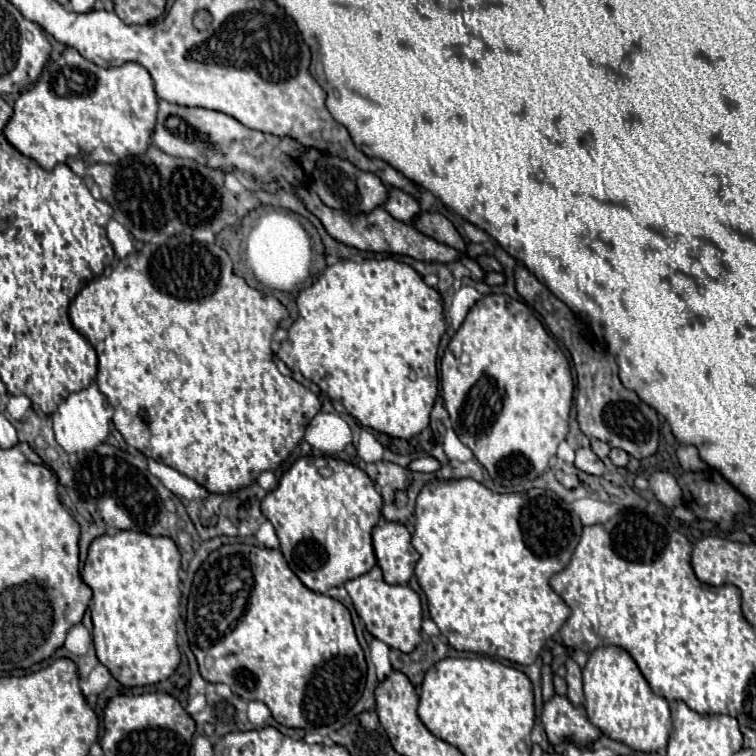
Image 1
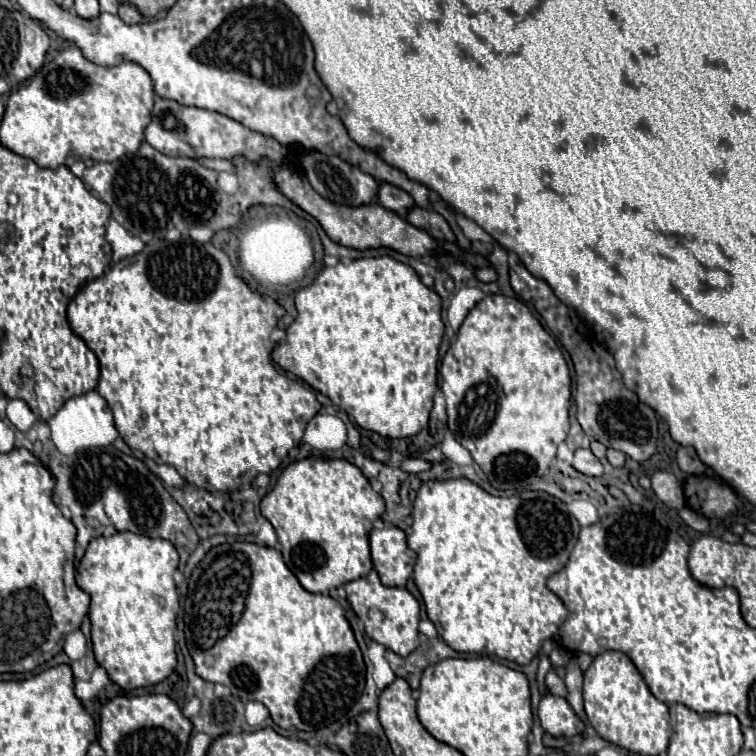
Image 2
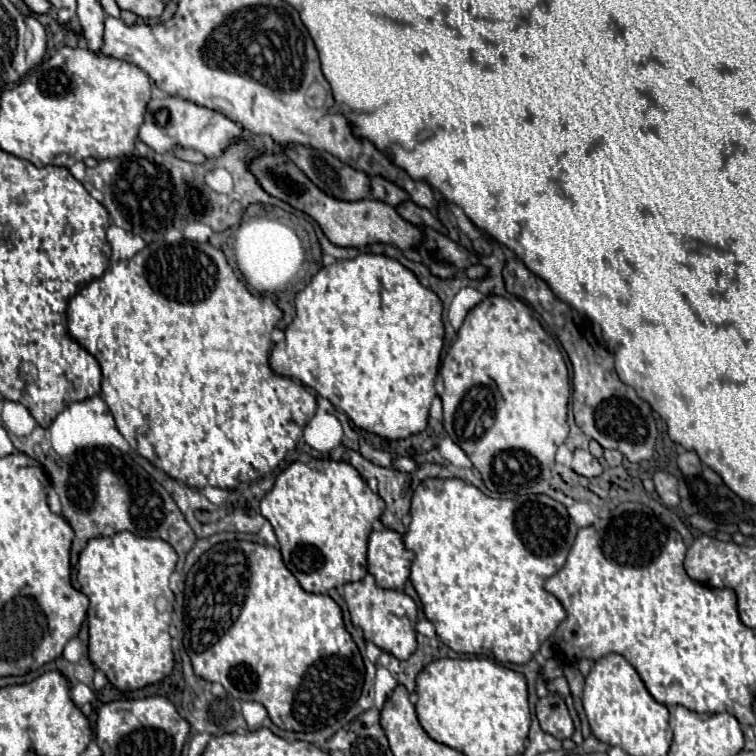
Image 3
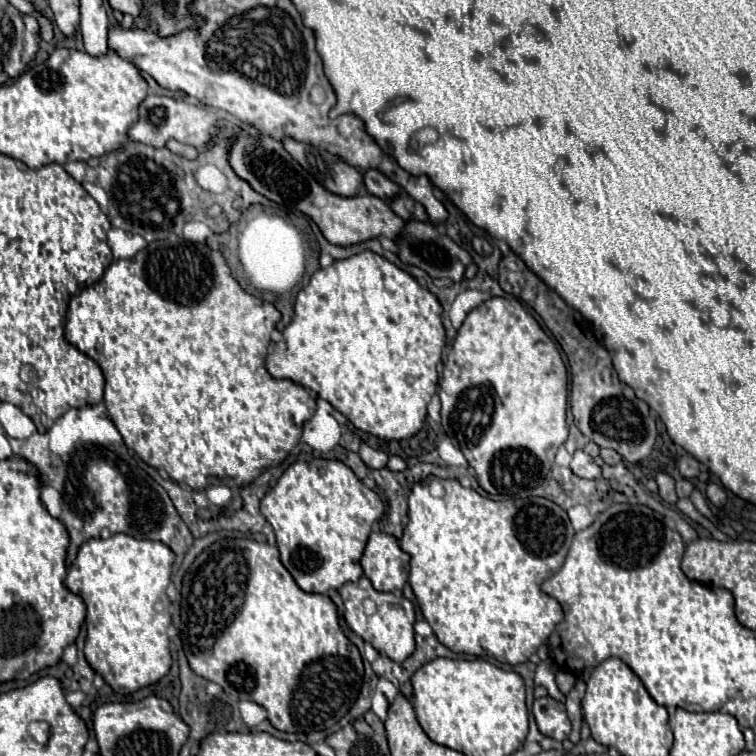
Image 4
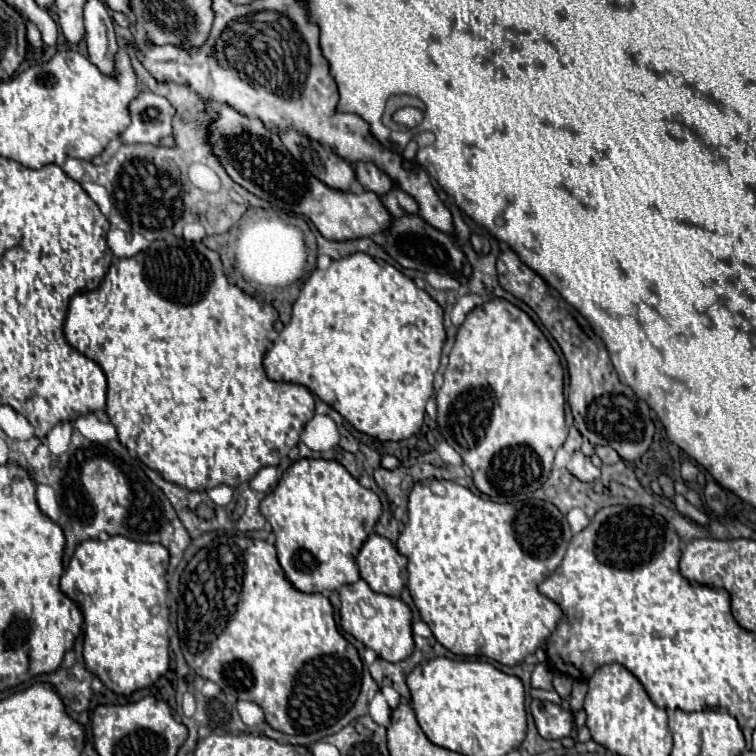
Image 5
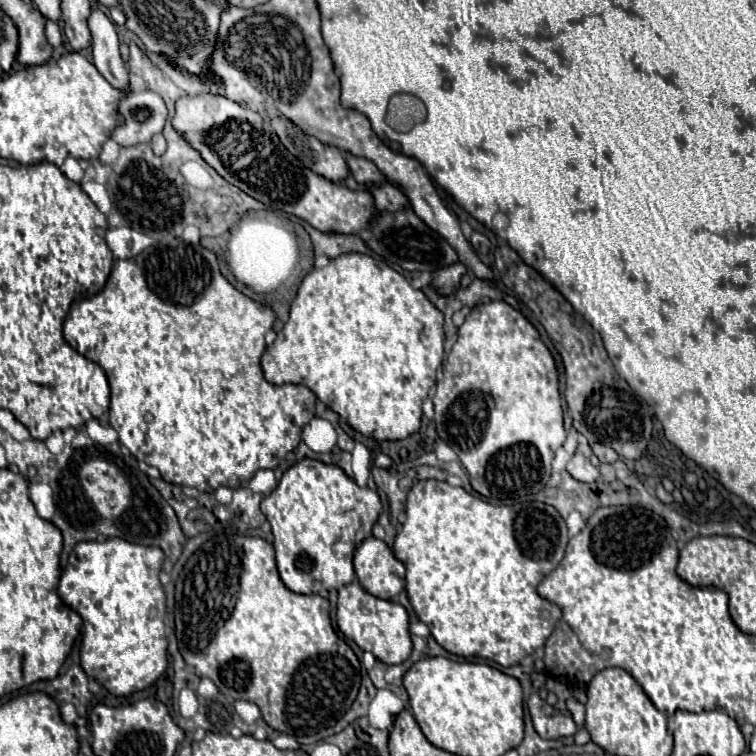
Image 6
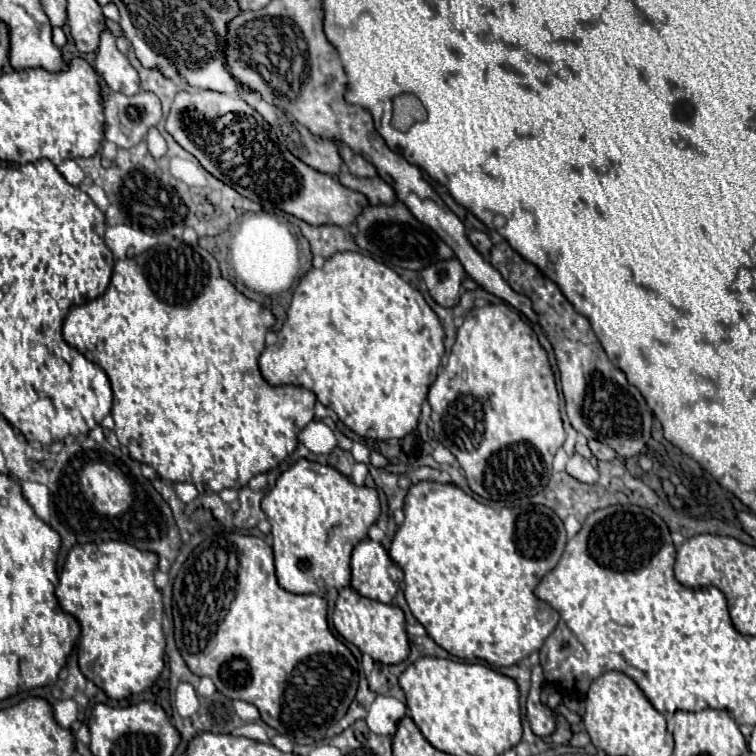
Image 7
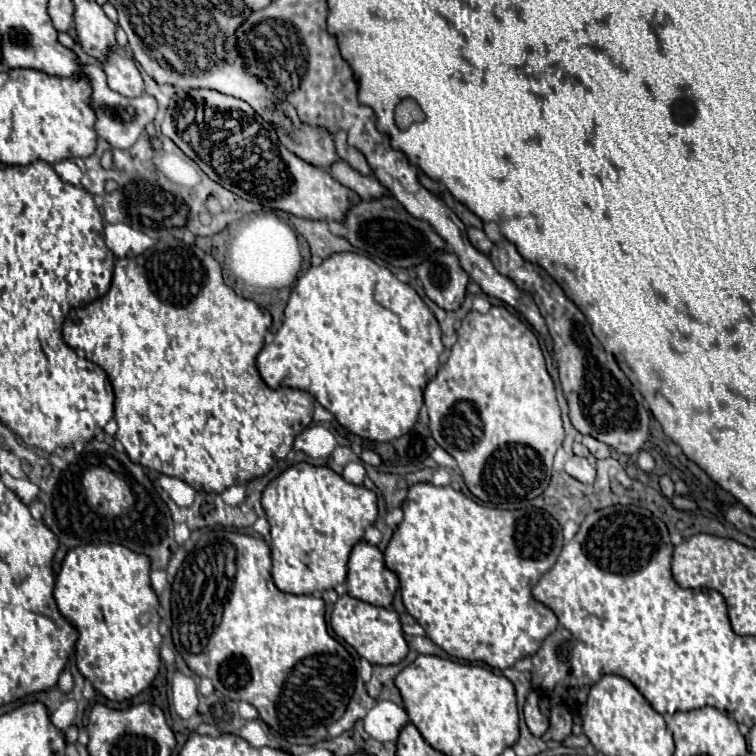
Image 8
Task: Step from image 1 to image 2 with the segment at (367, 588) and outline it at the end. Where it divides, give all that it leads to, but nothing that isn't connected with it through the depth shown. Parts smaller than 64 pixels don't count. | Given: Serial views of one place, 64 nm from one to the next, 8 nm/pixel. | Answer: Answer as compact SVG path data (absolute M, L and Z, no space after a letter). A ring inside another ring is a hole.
M372 570L368 576L358 578L346 584L346 594L352 610L360 620L364 620L366 634L384 644L384 648L396 652L398 656L408 656L418 646L418 620L420 620L420 604L406 588L388 588L382 586L378 574Z

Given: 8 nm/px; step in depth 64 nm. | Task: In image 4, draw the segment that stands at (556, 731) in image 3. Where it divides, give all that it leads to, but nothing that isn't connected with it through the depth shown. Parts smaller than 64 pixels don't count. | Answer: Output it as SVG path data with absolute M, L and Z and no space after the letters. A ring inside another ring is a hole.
M538 698L532 704L538 730L554 740L564 740L570 734L570 720L562 702L552 698Z

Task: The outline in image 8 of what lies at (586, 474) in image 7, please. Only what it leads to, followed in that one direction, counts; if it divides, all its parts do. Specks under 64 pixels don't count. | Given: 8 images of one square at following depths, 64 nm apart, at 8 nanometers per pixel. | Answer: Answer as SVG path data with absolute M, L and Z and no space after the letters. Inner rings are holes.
M572 456L572 458L566 462L564 472L570 474L572 478L580 480L582 484L592 484L594 478L596 478L594 466L590 466L590 462L588 462L586 458L580 458L580 456Z

